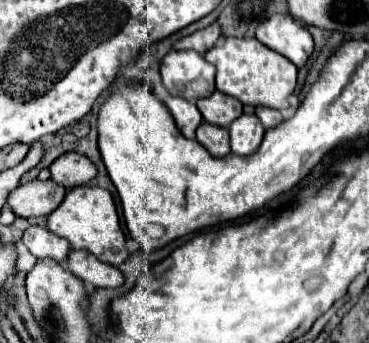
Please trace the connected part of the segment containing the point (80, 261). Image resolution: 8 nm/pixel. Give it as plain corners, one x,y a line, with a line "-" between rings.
71,250
67,266
77,278
87,280
97,288
117,288
123,284
123,274
115,266
101,262
87,250

